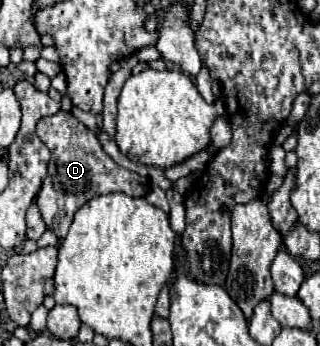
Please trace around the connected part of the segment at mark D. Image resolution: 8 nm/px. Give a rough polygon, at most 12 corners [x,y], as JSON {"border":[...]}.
{"border":[[71,113],[37,121],[49,173],[37,207],[67,235],[91,197],[145,197],[147,177],[117,165]]}

